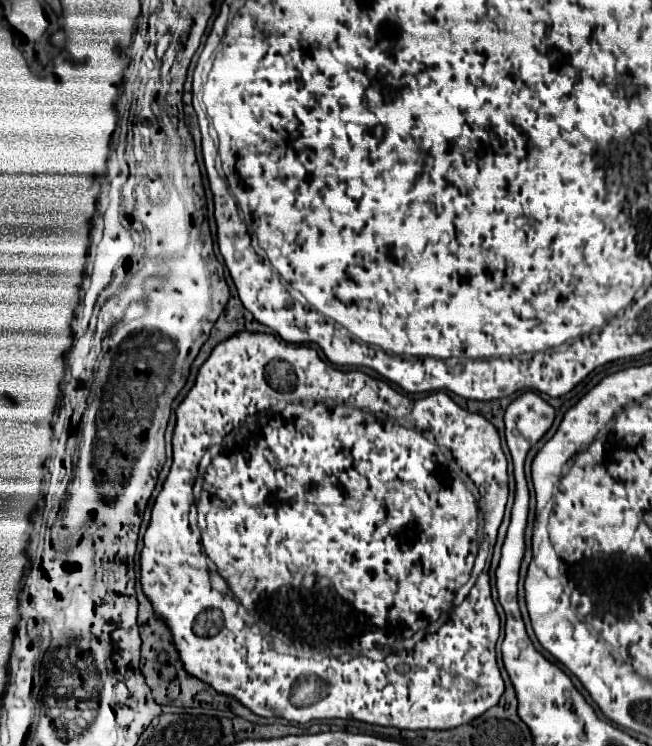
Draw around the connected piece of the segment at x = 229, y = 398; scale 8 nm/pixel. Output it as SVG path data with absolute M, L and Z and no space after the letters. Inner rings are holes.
M238 332L238 334L236 334L236 336L232 336L232 338L228 338L228 340L224 340L224 342L220 342L220 344L218 344L218 346L216 346L216 348L214 348L214 350L212 350L212 354L210 354L210 356L208 356L208 360L206 360L206 362L204 362L204 364L202 364L202 366L200 366L200 372L198 372L198 378L196 378L196 384L194 384L194 386L192 386L192 390L190 390L190 392L188 392L188 396L186 396L186 398L184 398L184 400L182 400L182 404L180 404L180 406L178 406L178 410L176 410L176 418L178 418L178 420L176 420L176 428L174 428L174 438L172 438L172 446L174 446L174 464L172 464L172 468L170 468L170 474L168 474L168 478L166 478L166 482L164 482L164 486L162 486L162 490L160 490L160 494L158 494L158 498L156 498L156 502L154 502L154 508L152 508L152 510L154 510L154 514L152 514L152 518L150 518L150 524L148 524L148 528L146 528L146 534L144 534L144 548L142 548L142 588L144 588L144 594L146 594L146 596L148 596L148 598L150 598L150 602L152 602L152 606L154 606L154 612L156 612L156 614L160 614L160 616L162 616L162 618L164 618L164 620L166 620L166 624L168 624L168 628L170 628L170 630L172 630L172 636L174 636L174 644L176 644L176 648L178 648L178 652L180 652L180 658L182 658L182 662L184 662L184 668L186 668L186 672L190 672L190 674L192 674L192 676L196 676L196 678L200 678L200 680L204 680L204 682L208 682L208 684L210 684L210 686L212 686L212 688L214 688L214 690L216 690L216 692L222 692L222 694L228 694L228 696L234 696L234 698L236 698L236 700L240 700L240 702L242 702L242 704L244 704L244 706L248 706L248 708L250 708L250 710L252 710L252 712L254 712L254 714L258 714L258 716L282 716L282 718L286 718L286 720L294 720L294 722L300 722L300 724L302 724L302 722L308 722L308 720L324 720L324 718L354 718L354 720L360 720L360 722L368 722L368 724L380 724L380 726L394 726L394 728L408 728L408 730L450 730L450 728L456 728L456 726L462 726L462 724L466 724L466 722L470 722L470 720L474 720L474 718L478 718L478 716L482 716L482 712L486 712L486 710L490 710L490 708L492 708L492 706L494 706L494 704L498 704L498 700L500 700L500 696L502 696L502 692L504 692L504 680L502 680L502 676L500 676L500 670L498 670L498 666L496 666L496 650L494 650L494 646L496 646L496 640L498 640L498 632L500 632L500 618L498 618L498 612L496 612L496 608L494 608L494 602L493 602L493 599L492 599L492 595L491 595L491 587L490 587L490 578L489 578L489 575L488 575L488 571L487 571L487 569L485 569L485 570L484 570L484 571L483 571L483 572L482 572L482 574L480 574L480 576L478 576L478 580L476 580L476 584L474 584L474 588L472 588L472 590L470 590L470 594L468 594L468 596L466 596L466 598L464 598L464 602L462 602L462 604L460 604L460 606L458 606L458 608L452 608L452 610L450 610L450 612L448 612L448 616L446 616L446 620L444 620L444 622L442 622L442 626L440 626L440 628L438 628L438 630L436 630L436 634L434 634L434 636L424 636L424 638L422 638L422 640L420 640L420 642L418 642L418 644L416 644L416 646L414 646L414 650L412 650L412 652L398 652L398 654L396 654L396 656L386 656L386 658L384 658L384 662L382 662L382 664L374 664L374 660L372 660L372 658L368 658L368 656L354 656L354 654L356 654L356 652L354 652L354 650L356 650L356 648L350 648L350 646L352 646L352 644L354 644L354 640L350 640L350 642L348 642L348 640L346 640L346 636L344 636L344 630L346 630L346 634L348 634L348 636L352 636L352 632L350 632L350 628L352 628L352 624L354 624L354 620L358 620L358 616L366 616L366 620L374 620L374 648L382 648L382 636L392 636L392 634L396 634L396 630L420 630L420 628L426 628L426 626L428 626L428 624L432 624L432 622L436 622L436 620L438 620L438 618L440 618L440 614L442 614L442 612L446 612L446 610L448 610L448 608L450 608L450 606L452 606L452 598L454 598L454 592L456 592L456 590L458 590L458 588L460 588L460 586L462 586L462 584L466 584L466 582L468 582L468 578L470 578L470 570L472 570L472 566L474 566L474 556L476 556L476 552L478 552L478 534L476 534L476 518L478 518L478 504L480 504L480 514L482 514L482 520L484 520L484 540L486 540L486 542L488 542L488 544L490 544L490 555L491 555L491 554L492 554L492 552L493 552L493 547L494 547L494 542L496 542L496 538L497 538L497 534L498 534L498 528L499 528L499 526L500 526L500 524L501 524L501 522L502 522L502 519L503 519L503 516L504 516L504 511L505 511L505 507L506 507L506 500L508 500L508 472L506 472L506 470L508 470L508 462L506 462L506 456L504 456L504 452L502 452L502 448L500 448L500 436L498 436L498 430L496 430L496 428L494 428L494 426L492 426L492 424L490 424L490 422L488 422L488 420L486 420L486 418L484 418L484 416L480 416L480 414L472 414L472 412L466 412L466 410L462 410L462 408L460 408L460 406L458 406L458 404L456 404L456 402L452 402L452 400L450 400L450 396L448 396L448 394L444 394L444 392L436 392L436 394L430 394L430 396L424 396L424 398L418 398L418 400L414 400L414 398L408 398L408 396L404 396L404 394L398 394L398 392L396 392L396 390L392 390L392 388L390 388L390 386L388 386L388 384L386 384L386 382L380 382L380 380L376 380L376 378L372 378L372 376L368 376L368 374L364 374L364 372L360 372L360 370L350 370L350 372L342 372L342 370L338 370L338 368L334 368L334 366L332 366L332 364L328 364L328 362L324 362L324 360L320 360L320 356L318 356L318 352L316 352L316 348L312 348L312 346L302 346L302 344L290 344L290 342L284 342L284 340L280 340L280 338L278 338L278 336L274 336L274 334L250 334L250 332ZM396 402L398 402L398 404L400 404L400 402L408 402L408 404L406 404L406 406L402 406L402 408L408 408L408 412L406 412L406 414L404 414L404 420L408 420L408 422L410 422L410 424L412 424L412 428L416 428L416 430L412 430L412 428L402 428L402 426L400 426L400 422L398 422L398 420L392 420L392 418L388 418L388 416L386 416L386 414L384 414L384 412L382 412L382 408L384 408L384 406L396 406ZM242 428L246 428L246 430L248 430L248 436L246 436L246 434L242 434L242 436L238 436L238 438L236 438L236 440L238 440L238 442L236 442L236 448L232 448L232 450L230 450L230 456L224 456L224 454L222 454L222 456L218 456L218 458L214 458L214 462L212 462L212 464L210 464L210 466L208 466L208 472L206 472L206 476L204 476L204 492L202 492L202 500L200 500L200 502L196 502L196 504L198 504L198 526L200 526L200 530L202 530L202 544L204 544L204 550L206 550L206 554L208 554L208 556L210 556L210 560L214 560L214 564L216 564L216 566L218 566L218 572L220 572L220 574L222 574L222 576L224 576L224 580L226 580L226 584L228 584L228 588L230 588L230 590L232 590L232 592L234 592L234 594L232 594L232 592L228 592L228 594L222 594L222 592L218 592L218 590L214 590L214 588L212 588L212 586L210 586L210 578L208 578L208 572L210 572L210 570L208 570L208 556L206 556L206 554L204 554L204 552L202 552L202 548L200 548L200 544L198 544L198 538L196 538L196 534L194 534L194 532L192 532L192 528L190 528L190 524L188 524L188 510L190 510L190 506L192 506L192 484L194 484L194 482L196 482L196 476L198 476L198 466L200 466L200 458L202 458L202 456L204 456L204 454L206 454L206 452L208 452L208 450L210 450L210 448L212 448L212 446L216 446L216 444L220 444L220 442L222 442L222 440L224 440L224 436L228 436L228 434L230 434L230 432L232 432L232 430L242 430ZM426 430L428 430L428 432L432 432L432 436L436 436L436 444L438 444L438 446L446 446L446 450L448 450L448 452L450 452L450 454L452 454L452 458L454 458L454 460L456 460L456 462L458 462L458 466L460 466L460 470L462 470L462 472L464 472L464 474L466 474L466 476L468 476L468 478L470 478L470 480L472 480L472 482L474 482L474 484L476 484L476 486L480 486L480 488L478 488L478 490L482 490L482 492L480 492L480 502L478 502L478 504L476 504L476 500L474 500L474 496L472 496L472 494L470 494L470 492L468 492L468 488L466 488L466 486L464 486L464 484L462 484L462 482L460 482L460 480L458 480L458 478L454 478L454 476L452 476L452 472L450 472L450 468L448 468L448 462L446 462L446 458L444 458L444 454L442 454L442 452L440 452L440 448L438 448L438 446L436 446L436 444L432 444L432 442L428 442L428 440L426 440L426 438L424 438L424 434L422 434L422 432L426 432ZM348 432L360 432L360 446L366 446L366 438L364 438L364 436L366 436L366 434L364 434L364 432L374 432L374 442L372 442L372 444L374 444L374 452L372 452L372 454L374 454L374 456L368 456L368 460L370 460L370 458L372 458L372 460L374 460L374 462L366 462L366 456L364 456L364 460L362 460L362 462L360 462L360 460L358 460L358 462L352 462L352 458L350 458L350 460L348 460L348 454L350 454L350 452L348 452ZM368 510L370 510L370 512L372 512L372 510L374 510L374 514L372 514L372 518L368 518L368 520L366 520L366 512L368 512ZM234 596L238 596L238 600L240 600L240 604L242 604L242 606L244 606L244 608L246 608L246 614L248 614L248 618L246 618L246 620L248 620L248 624L252 624L252 626L256 626L256 628L258 628L258 630L260 630L260 632L262 632L262 634L264 634L264 636L266 636L266 638L268 638L268 640L272 640L272 642L274 642L274 640L282 640L282 642L284 642L284 644L288 644L288 646L292 646L292 648L296 648L296 654L298 654L298 656L292 656L292 654L278 654L278 652L276 652L276 650L274 650L274 644L272 644L272 642L268 642L268 640L266 640L266 638L264 638L264 636L262 636L262 634L254 634L254 632L252 632L252 628L250 628L250 626L242 626L242 618L240 618L240 616L238 616L238 600L236 600L236 598L234 598ZM314 636L316 636L316 638L318 638L318 636L320 636L320 638L322 638L322 648L316 648L316 650L314 650L314 652L312 652L312 654L316 654L316 656L318 656L318 658L326 658L326 664L314 664L314 662L310 662L310 660L304 660L304 658L300 658L300 656L304 656L304 654L306 654L306 648L314 648ZM308 676L316 676L316 678L320 678L320 680L324 680L324 682L326 682L326 684L328 684L328 688L302 688L302 686L300 686L300 684L304 684L304 680L306 680L306 678L308 678Z

